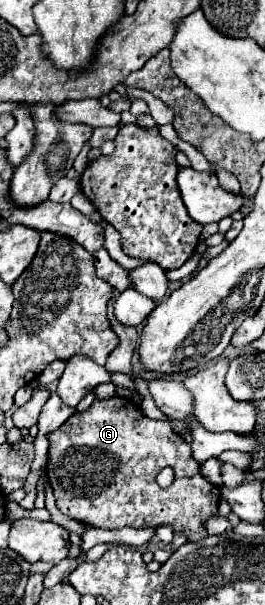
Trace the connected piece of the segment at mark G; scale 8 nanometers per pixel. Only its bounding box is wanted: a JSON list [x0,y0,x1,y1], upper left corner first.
[46,395,220,543]

